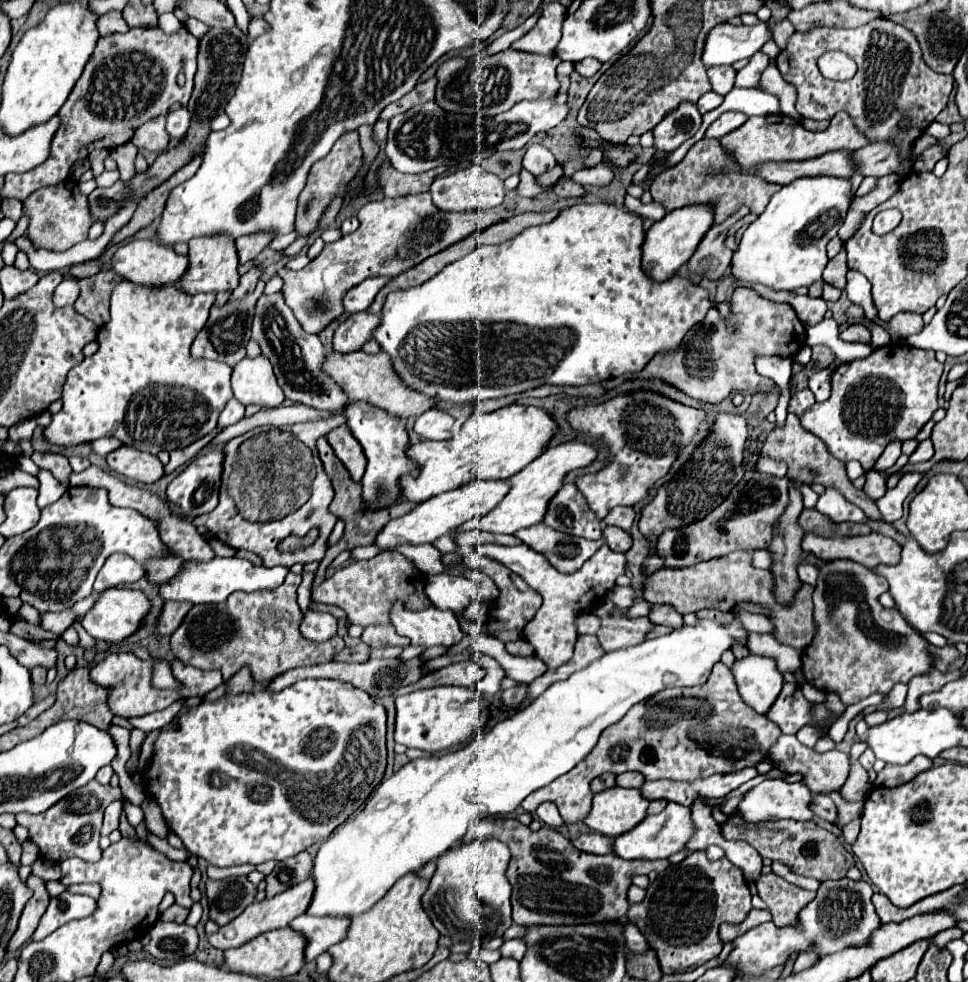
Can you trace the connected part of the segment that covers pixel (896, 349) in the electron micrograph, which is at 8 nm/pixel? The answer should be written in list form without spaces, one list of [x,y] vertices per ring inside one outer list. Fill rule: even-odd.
[[[886,345],[876,349],[866,359],[856,359],[844,363],[834,371],[832,395],[824,403],[816,403],[812,409],[800,417],[802,425],[818,435],[830,449],[830,453],[840,461],[856,459],[864,471],[870,471],[890,441],[916,439],[918,431],[932,419],[938,409],[938,381],[942,375],[942,363],[936,361],[934,351],[916,349],[910,345]]]

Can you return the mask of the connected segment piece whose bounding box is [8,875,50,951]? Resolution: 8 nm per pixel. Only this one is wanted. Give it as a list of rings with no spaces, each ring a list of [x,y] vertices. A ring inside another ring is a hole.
[[[30,875],[28,881],[26,881],[26,885],[34,891],[34,895],[32,895],[32,899],[26,903],[26,907],[24,907],[24,911],[22,911],[18,929],[16,929],[16,933],[14,933],[12,939],[10,939],[8,951],[20,949],[20,947],[32,937],[32,933],[34,933],[34,929],[36,929],[40,917],[44,915],[44,911],[46,911],[46,907],[48,907],[48,903],[50,903],[50,895],[48,895],[48,891],[46,891],[46,883],[44,883],[40,877]]]

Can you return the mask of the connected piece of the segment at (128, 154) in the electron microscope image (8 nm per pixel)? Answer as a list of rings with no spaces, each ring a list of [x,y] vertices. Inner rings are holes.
[[[128,143],[128,145],[120,145],[118,149],[112,149],[110,151],[110,157],[118,163],[118,171],[120,171],[120,179],[124,185],[130,183],[130,179],[134,177],[134,159],[136,159],[136,153],[138,149]]]

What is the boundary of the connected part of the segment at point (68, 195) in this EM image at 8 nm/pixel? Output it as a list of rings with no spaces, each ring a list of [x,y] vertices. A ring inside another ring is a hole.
[[[72,179],[56,187],[38,189],[24,203],[24,211],[30,215],[28,237],[34,241],[34,245],[46,247],[50,251],[66,251],[72,245],[84,241],[88,237],[88,229],[96,223],[96,217],[92,217],[88,209],[88,197],[78,191],[78,183]]]

